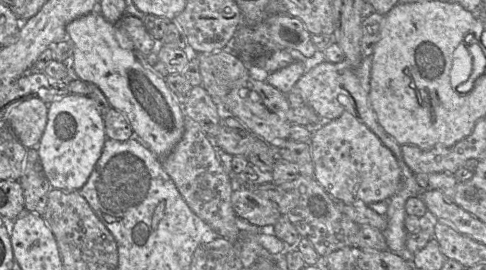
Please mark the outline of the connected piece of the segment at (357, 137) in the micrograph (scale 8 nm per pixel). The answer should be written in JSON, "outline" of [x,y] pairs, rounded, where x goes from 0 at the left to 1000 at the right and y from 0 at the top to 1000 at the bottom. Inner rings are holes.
{"outline":[[[708,411],[691,441],[665,448],[642,489],[636,533],[646,604],[646,659],[693,748],[761,756],[802,737],[821,704],[825,630],[813,578],[751,459],[716,411]]]}

